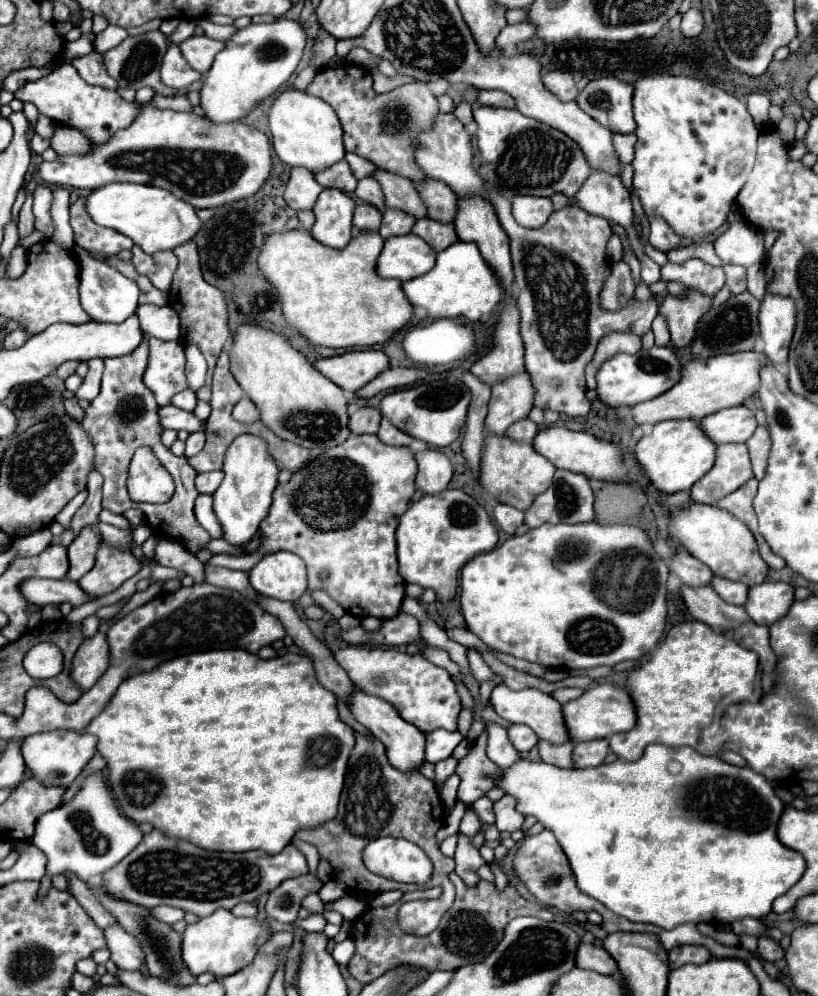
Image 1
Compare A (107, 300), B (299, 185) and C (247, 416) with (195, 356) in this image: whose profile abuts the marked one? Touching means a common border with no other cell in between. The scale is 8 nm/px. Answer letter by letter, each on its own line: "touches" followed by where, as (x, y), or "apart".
A: apart
B: apart
C: apart

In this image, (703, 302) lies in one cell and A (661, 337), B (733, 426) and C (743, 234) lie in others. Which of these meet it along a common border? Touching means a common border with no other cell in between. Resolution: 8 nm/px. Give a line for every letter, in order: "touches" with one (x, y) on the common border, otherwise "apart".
A: touches (667, 326)
B: apart
C: apart

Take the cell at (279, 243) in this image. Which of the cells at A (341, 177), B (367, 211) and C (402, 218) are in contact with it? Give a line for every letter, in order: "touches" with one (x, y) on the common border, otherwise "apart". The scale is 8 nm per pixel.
A: apart
B: touches (369, 230)
C: touches (381, 235)

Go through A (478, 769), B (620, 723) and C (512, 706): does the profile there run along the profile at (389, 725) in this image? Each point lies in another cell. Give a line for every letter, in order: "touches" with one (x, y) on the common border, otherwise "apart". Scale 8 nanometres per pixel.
A: apart
B: apart
C: apart

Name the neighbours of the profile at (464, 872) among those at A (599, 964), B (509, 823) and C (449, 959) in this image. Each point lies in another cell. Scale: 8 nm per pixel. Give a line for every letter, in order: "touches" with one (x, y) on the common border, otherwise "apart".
A: apart
B: apart
C: touches (464, 881)

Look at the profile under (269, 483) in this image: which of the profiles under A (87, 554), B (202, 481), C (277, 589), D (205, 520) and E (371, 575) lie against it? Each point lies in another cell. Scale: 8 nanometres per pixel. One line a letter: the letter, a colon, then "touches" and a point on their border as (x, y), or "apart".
A: apart
B: touches (220, 483)
C: apart
D: touches (216, 517)
E: touches (269, 508)

